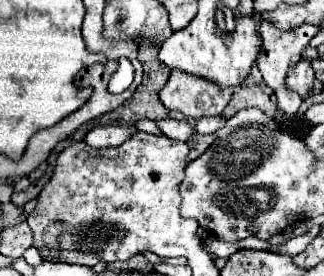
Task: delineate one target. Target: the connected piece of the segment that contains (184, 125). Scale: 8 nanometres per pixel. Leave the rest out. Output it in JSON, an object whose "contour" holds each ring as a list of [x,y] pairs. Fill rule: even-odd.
{"contour":[[[160,119],[156,121],[156,125],[162,129],[164,135],[168,135],[170,139],[178,139],[178,141],[188,141],[192,139],[192,135],[196,133],[188,121],[178,121],[178,119]]]}

